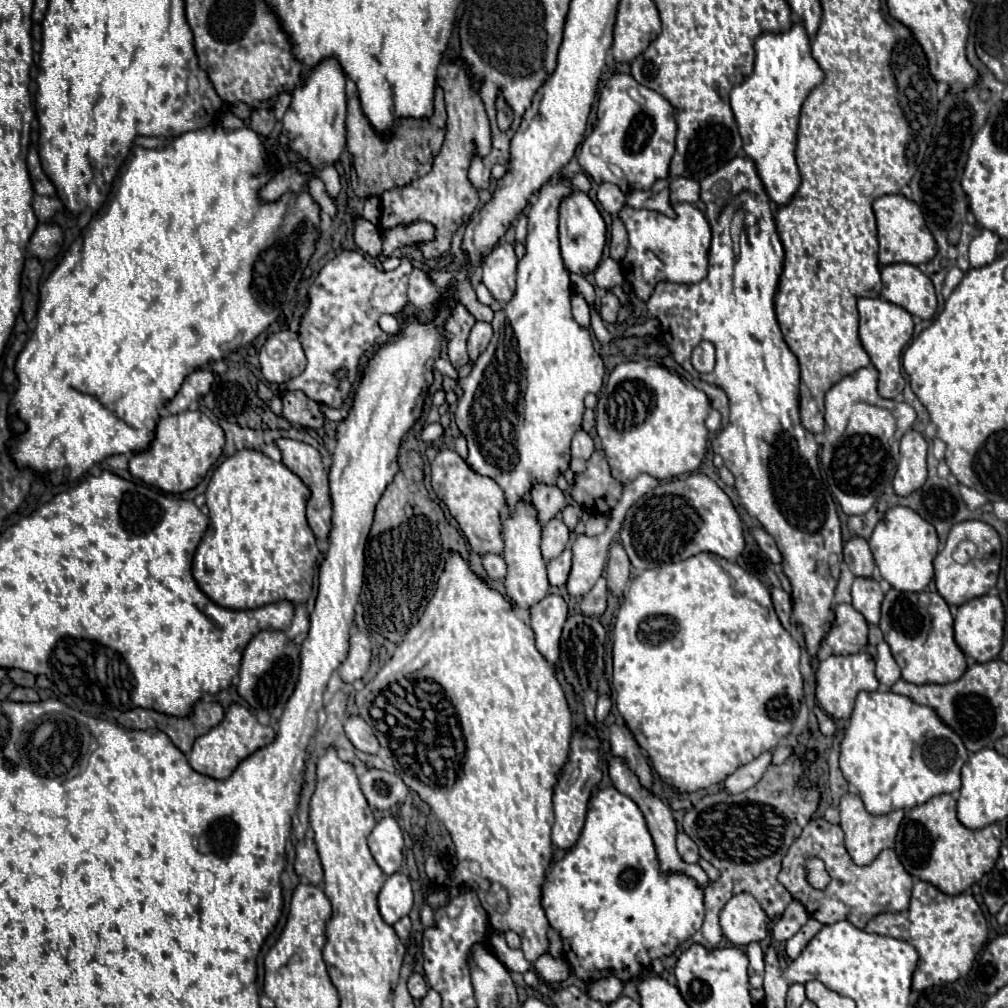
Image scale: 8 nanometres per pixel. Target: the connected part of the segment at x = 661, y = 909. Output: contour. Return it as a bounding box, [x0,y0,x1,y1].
[543,786,703,984]

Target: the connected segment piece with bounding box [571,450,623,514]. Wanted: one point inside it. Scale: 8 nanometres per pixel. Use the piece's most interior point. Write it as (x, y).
(595, 488)

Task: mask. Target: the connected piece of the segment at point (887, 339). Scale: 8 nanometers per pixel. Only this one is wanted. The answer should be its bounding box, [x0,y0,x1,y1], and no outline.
[859,298,913,398]

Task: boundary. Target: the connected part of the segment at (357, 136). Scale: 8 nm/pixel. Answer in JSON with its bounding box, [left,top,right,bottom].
[347,88,447,198]

